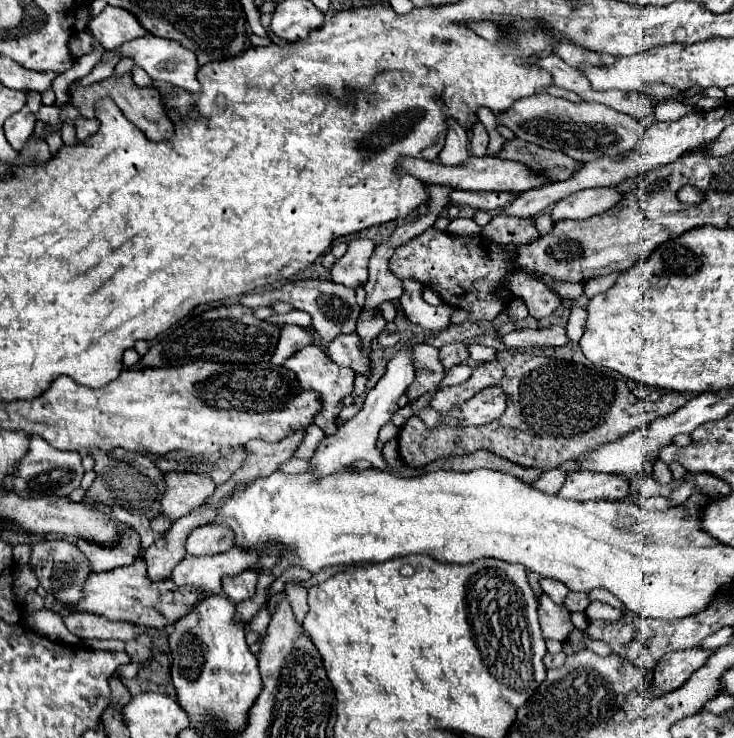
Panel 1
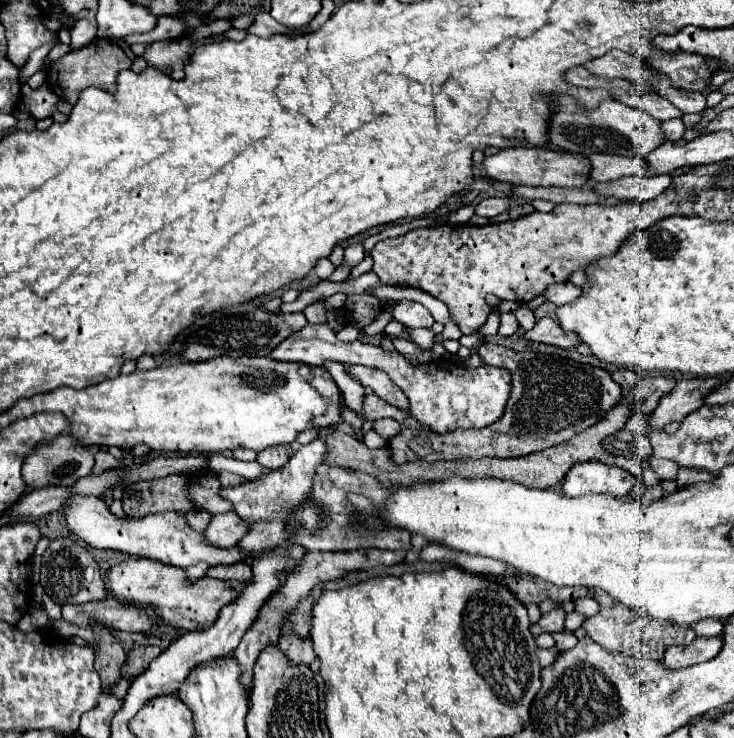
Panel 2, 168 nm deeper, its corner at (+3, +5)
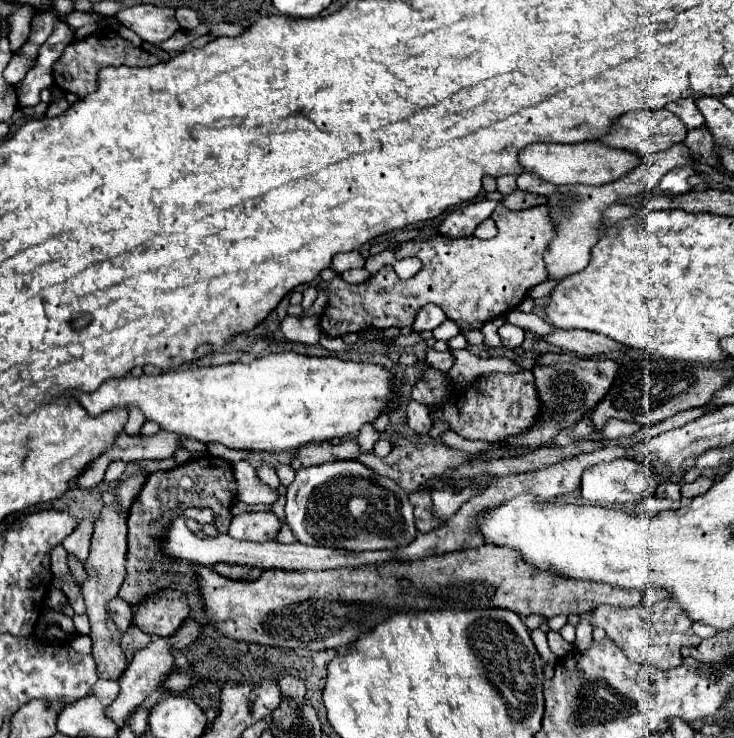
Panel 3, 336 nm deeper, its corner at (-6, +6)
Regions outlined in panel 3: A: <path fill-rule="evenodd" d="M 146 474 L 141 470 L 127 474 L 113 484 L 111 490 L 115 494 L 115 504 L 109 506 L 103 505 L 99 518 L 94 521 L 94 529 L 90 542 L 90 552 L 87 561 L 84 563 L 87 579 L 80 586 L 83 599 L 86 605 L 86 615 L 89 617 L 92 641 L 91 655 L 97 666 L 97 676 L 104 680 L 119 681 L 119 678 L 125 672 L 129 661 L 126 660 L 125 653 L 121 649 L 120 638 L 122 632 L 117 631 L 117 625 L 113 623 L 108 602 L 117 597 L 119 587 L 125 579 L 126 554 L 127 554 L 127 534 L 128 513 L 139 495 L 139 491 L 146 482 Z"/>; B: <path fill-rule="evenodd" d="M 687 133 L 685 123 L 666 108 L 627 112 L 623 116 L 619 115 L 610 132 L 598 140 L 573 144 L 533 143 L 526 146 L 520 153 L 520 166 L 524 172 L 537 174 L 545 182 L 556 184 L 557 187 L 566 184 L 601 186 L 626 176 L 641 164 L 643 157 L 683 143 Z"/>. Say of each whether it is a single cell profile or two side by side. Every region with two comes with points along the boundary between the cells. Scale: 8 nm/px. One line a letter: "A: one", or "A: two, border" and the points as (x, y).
A: one
B: two, border (598, 140), (609, 146), (634, 151), (642, 157)

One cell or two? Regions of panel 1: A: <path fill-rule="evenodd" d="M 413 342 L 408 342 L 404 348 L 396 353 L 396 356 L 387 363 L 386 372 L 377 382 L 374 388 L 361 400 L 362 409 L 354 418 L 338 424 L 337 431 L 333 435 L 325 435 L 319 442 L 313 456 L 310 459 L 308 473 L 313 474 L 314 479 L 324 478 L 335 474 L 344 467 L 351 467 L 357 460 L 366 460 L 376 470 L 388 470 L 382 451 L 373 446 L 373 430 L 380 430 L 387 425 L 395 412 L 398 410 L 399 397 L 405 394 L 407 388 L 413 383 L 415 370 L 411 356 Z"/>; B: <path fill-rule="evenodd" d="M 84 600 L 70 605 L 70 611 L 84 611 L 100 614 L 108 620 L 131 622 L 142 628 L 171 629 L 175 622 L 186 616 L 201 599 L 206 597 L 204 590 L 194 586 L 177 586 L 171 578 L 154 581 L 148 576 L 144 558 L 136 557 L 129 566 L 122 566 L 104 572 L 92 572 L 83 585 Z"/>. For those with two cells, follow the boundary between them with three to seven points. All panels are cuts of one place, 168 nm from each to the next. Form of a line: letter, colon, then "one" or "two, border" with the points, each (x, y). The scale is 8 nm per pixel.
A: one
B: one

